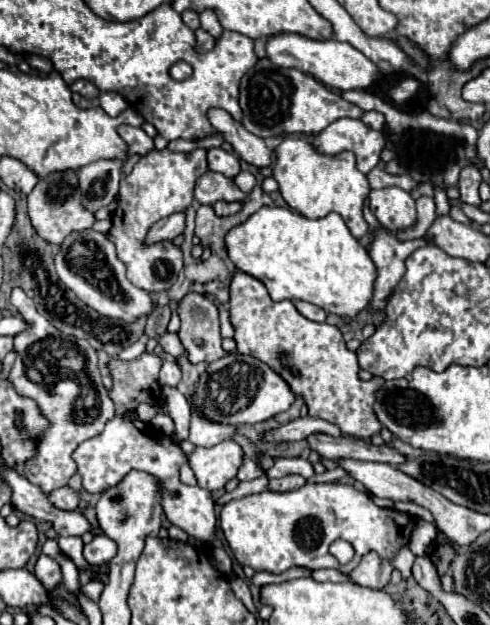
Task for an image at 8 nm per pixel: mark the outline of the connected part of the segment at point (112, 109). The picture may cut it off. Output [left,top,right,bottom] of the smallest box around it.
[99,92,129,117]

